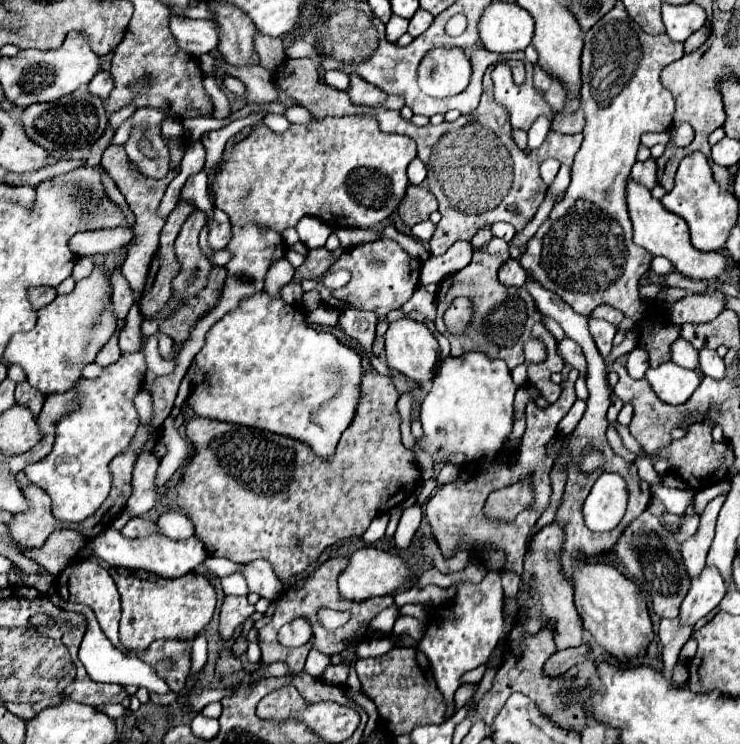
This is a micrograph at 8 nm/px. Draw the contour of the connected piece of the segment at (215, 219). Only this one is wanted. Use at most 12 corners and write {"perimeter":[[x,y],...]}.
{"perimeter":[[214,208],[208,246],[226,248],[230,240],[230,218]]}

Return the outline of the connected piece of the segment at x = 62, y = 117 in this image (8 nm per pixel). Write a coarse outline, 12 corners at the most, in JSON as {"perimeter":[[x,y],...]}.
{"perimeter":[[88,90],[22,112],[28,138],[50,152],[92,146],[108,124]]}

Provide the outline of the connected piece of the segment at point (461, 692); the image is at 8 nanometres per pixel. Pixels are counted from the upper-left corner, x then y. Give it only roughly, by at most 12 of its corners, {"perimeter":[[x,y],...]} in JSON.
{"perimeter":[[478,684],[461,685],[455,695],[454,713],[474,695]]}

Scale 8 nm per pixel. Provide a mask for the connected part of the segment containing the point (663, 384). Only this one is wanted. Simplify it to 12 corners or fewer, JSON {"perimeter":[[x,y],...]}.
{"perimeter":[[666,362],[644,376],[666,404],[684,404],[700,374]]}

